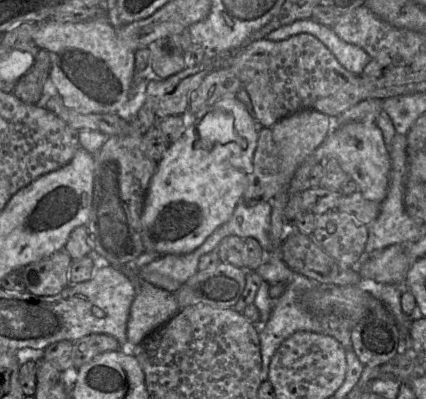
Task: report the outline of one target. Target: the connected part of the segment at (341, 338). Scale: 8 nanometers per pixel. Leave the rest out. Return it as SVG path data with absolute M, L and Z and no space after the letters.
M284 282L283 284L286 285L286 290L280 298L271 301L273 307L271 315L267 323L259 332L260 350L262 357L260 377L262 381L266 381L268 379L271 359L282 342L298 331L308 331L331 336L338 340L345 349L351 348L351 332L349 330L330 328L328 324L326 324L325 322L320 322L311 312L309 312L303 306L302 295L308 291L297 290L292 285L286 282Z

